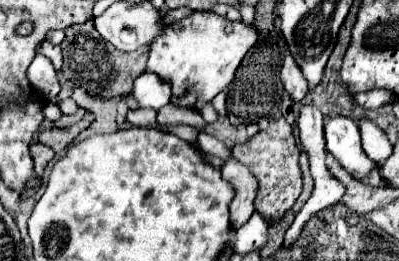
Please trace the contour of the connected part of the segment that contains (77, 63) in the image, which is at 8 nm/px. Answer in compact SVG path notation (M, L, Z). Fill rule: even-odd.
M88 24L82 26L70 26L66 28L66 38L62 42L62 54L64 54L64 64L62 64L62 74L66 80L74 82L76 86L84 88L90 96L94 98L118 98L124 96L128 98L128 108L136 110L140 108L136 100L132 98L132 84L134 80L146 70L146 60L148 60L148 48L140 48L136 52L120 52L112 48L112 44L104 40L94 40L94 28Z

